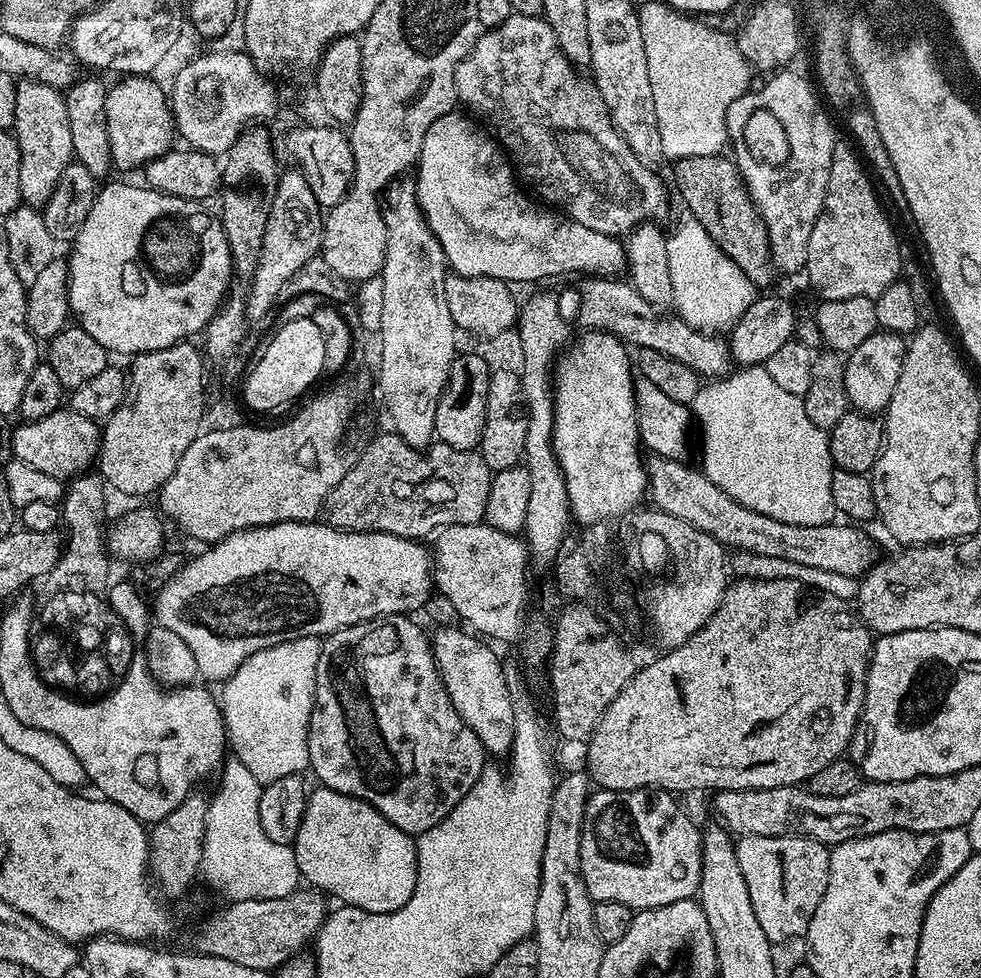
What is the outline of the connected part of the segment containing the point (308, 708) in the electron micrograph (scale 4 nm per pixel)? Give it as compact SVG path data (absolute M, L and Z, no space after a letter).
M317 637L294 638L266 650L258 650L228 680L223 681L221 692L218 692L218 703L224 713L226 740L234 751L235 759L241 760L260 780L261 785L303 773L309 767L308 761L308 723L312 716L315 702L316 669L320 664L319 654L322 644Z

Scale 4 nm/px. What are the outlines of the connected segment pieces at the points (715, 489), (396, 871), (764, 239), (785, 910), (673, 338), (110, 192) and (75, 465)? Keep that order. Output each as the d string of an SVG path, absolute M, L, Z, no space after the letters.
M653 455L651 459L646 464L647 495L650 500L652 496L655 507L710 534L725 549L782 558L790 563L798 563L799 566L855 578L869 572L876 561L881 559L882 552L876 549L875 542L860 529L863 527L853 526L848 522L818 526L778 522L737 503L718 486L714 486L714 482L710 482L710 478L699 467L687 468L684 460L672 460L669 456Z
M320 786L308 798L304 817L294 833L296 861L301 877L313 889L341 900L341 905L361 908L364 912L386 914L406 906L416 885L416 840L404 829L394 826L374 806L358 797Z
M723 155L691 156L675 161L671 166L676 188L688 207L687 215L700 223L702 230L742 270L757 289L764 290L774 277L772 261L768 254L768 232L764 228L751 196L748 195L744 177L735 163Z
M741 836L735 846L742 878L746 878L746 890L750 890L754 918L758 918L758 926L762 926L766 938L773 942L796 940L799 936L801 939L807 933L810 918L814 918L814 910L818 910L818 902L822 902L822 894L826 894L830 874L829 849L807 836Z
M584 278L581 280L584 281L580 284L580 320L585 324L583 326L585 329L607 330L618 339L623 340L625 345L636 344L637 349L658 350L662 354L690 366L704 378L723 378L733 371L734 361L731 352L728 351L727 339L700 332L675 315L664 316L668 314L661 314L653 304L646 302L646 298L642 298L640 291L632 287L631 283L615 284L617 281L612 278Z
M108 184L97 191L90 214L87 215L85 224L81 226L80 233L71 245L72 260L70 259L68 264L68 306L75 323L84 328L86 334L90 334L90 338L98 338L98 342L108 349L109 353L121 352L122 355L128 356L127 358L135 357L141 352L169 348L189 338L199 337L207 329L212 317L219 313L220 305L224 303L226 293L229 291L228 283L234 280L232 248L228 244L223 224L213 213L211 216L208 212L196 212L198 204L195 200L171 196L147 186L139 187L135 188L132 184Z
M61 410L41 420L17 423L12 434L12 455L26 462L26 466L34 466L34 470L42 470L42 474L50 474L50 478L68 482L81 475L91 460L93 463L97 459L101 435L97 421L71 410Z

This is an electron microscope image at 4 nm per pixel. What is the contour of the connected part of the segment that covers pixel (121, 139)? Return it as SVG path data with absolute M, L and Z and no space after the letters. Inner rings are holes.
M131 79L112 84L106 94L106 130L110 130L110 154L117 169L128 168L131 164L143 166L149 160L163 156L169 151L174 125L172 109L163 100L152 96L148 88L132 88Z

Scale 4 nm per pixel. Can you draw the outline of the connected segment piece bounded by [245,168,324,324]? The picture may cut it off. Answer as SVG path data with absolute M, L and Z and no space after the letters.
M290 168L279 175L276 189L269 199L266 230L258 266L250 277L250 290L245 295L245 317L260 324L279 303L279 294L306 262L319 255L324 242L323 211L308 179L299 169Z

